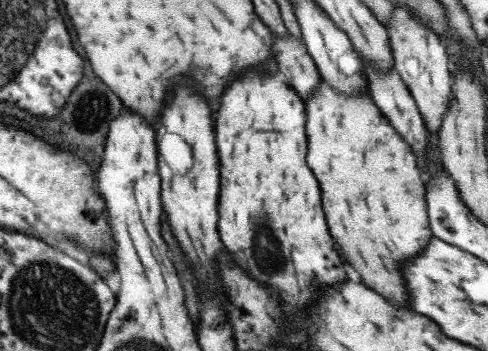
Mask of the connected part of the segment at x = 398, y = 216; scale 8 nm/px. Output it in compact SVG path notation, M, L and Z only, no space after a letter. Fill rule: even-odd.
M320 79L313 93L309 93L303 101L307 134L305 162L319 184L321 206L325 217L329 216L329 232L337 236L337 244L343 248L341 252L369 288L385 298L391 298L391 302L399 306L409 306L403 280L399 276L399 262L409 256L413 259L415 254L421 253L431 236L424 200L424 179L411 147L397 135L397 131L365 93L345 95Z

